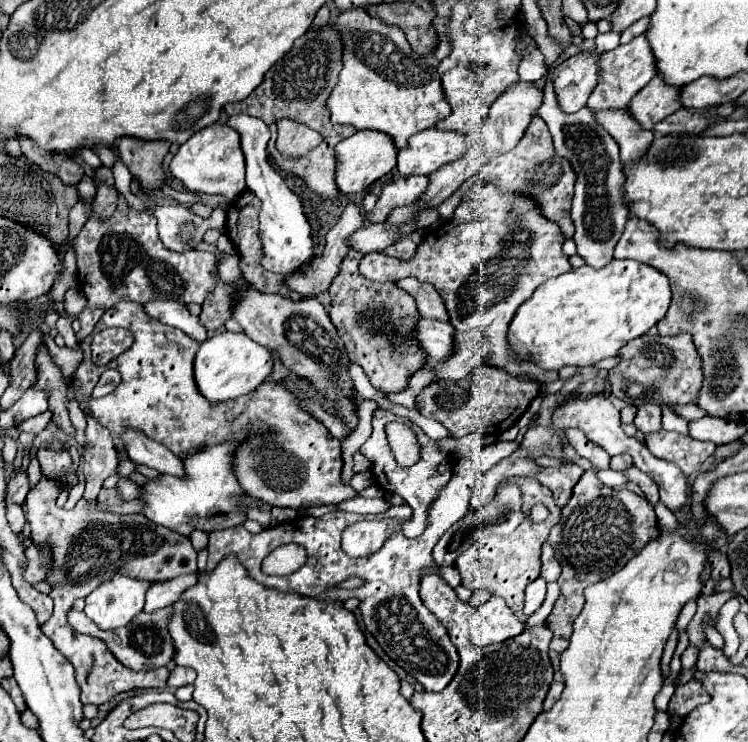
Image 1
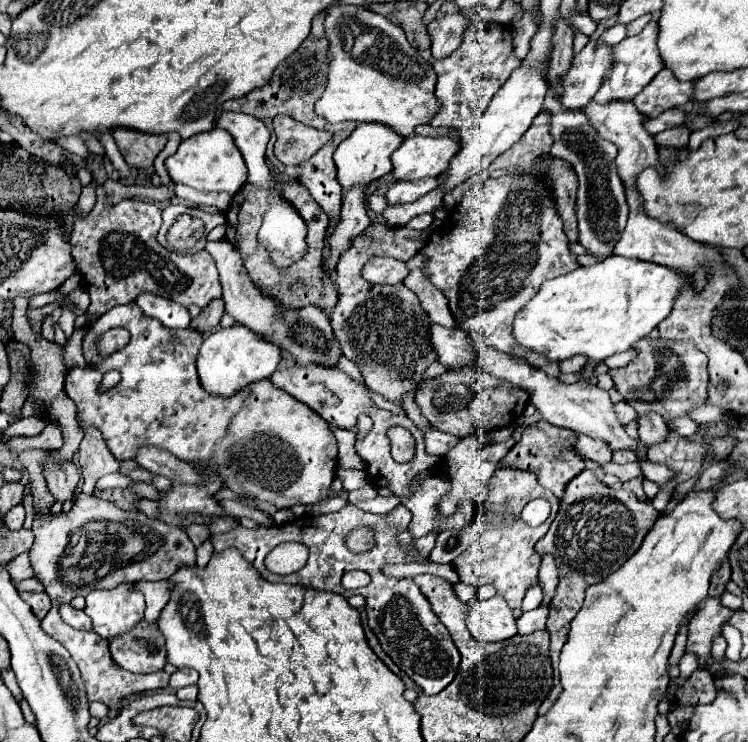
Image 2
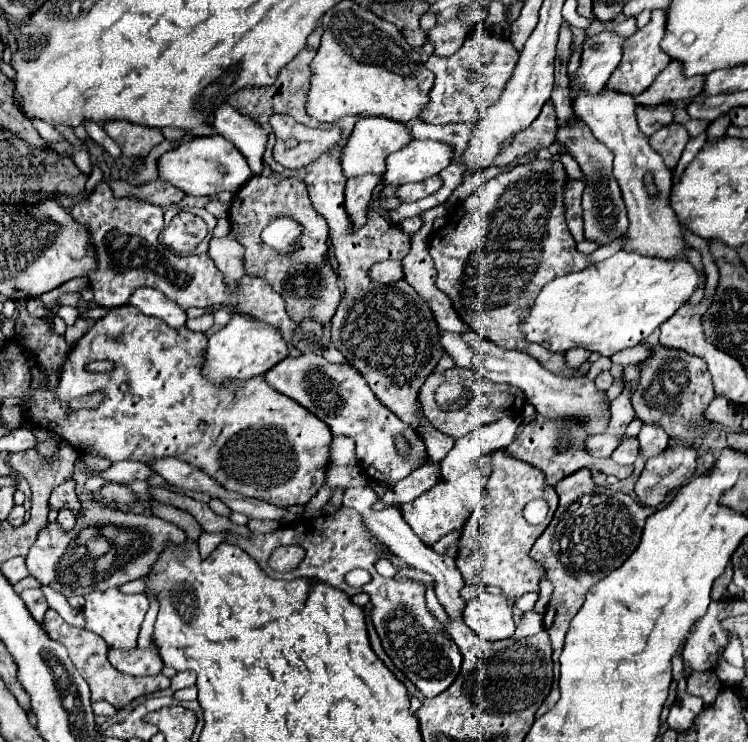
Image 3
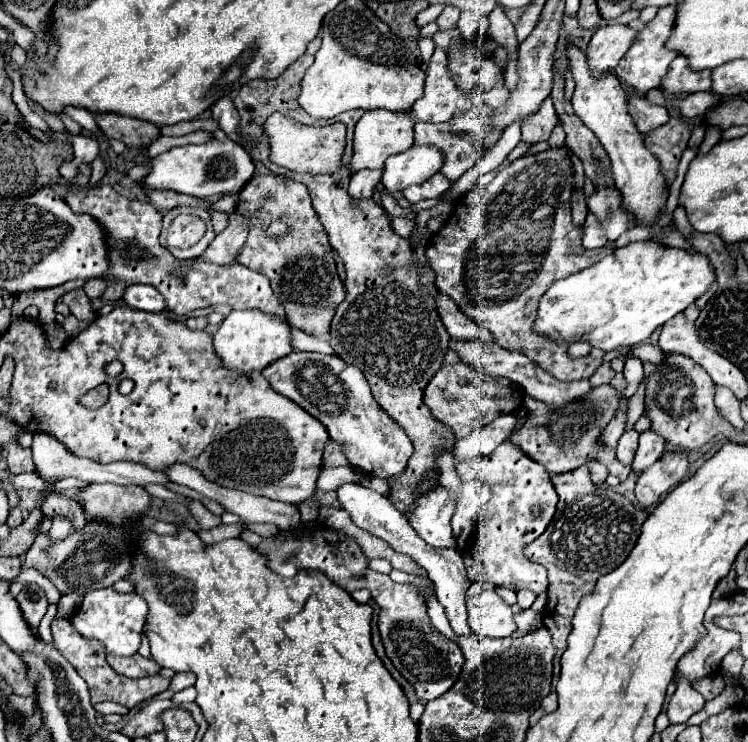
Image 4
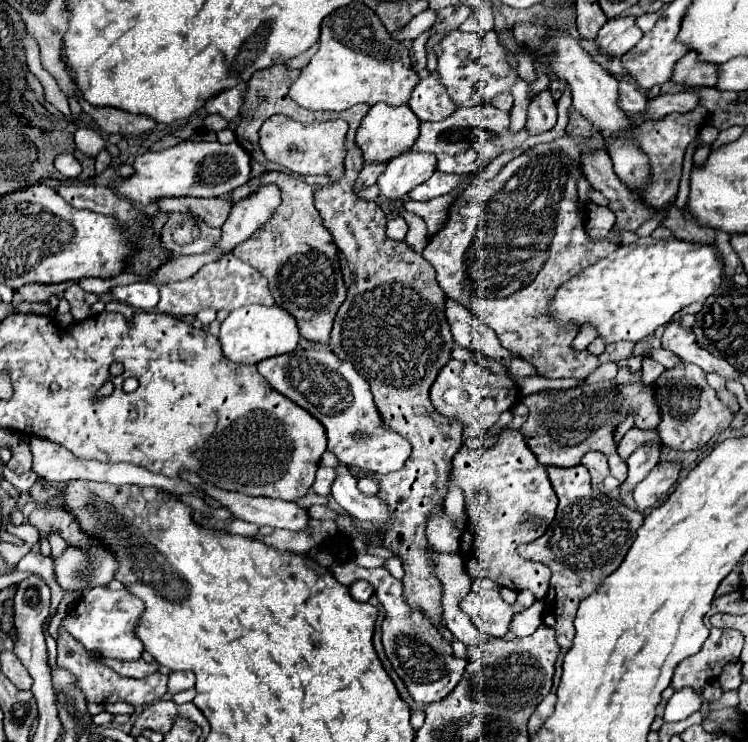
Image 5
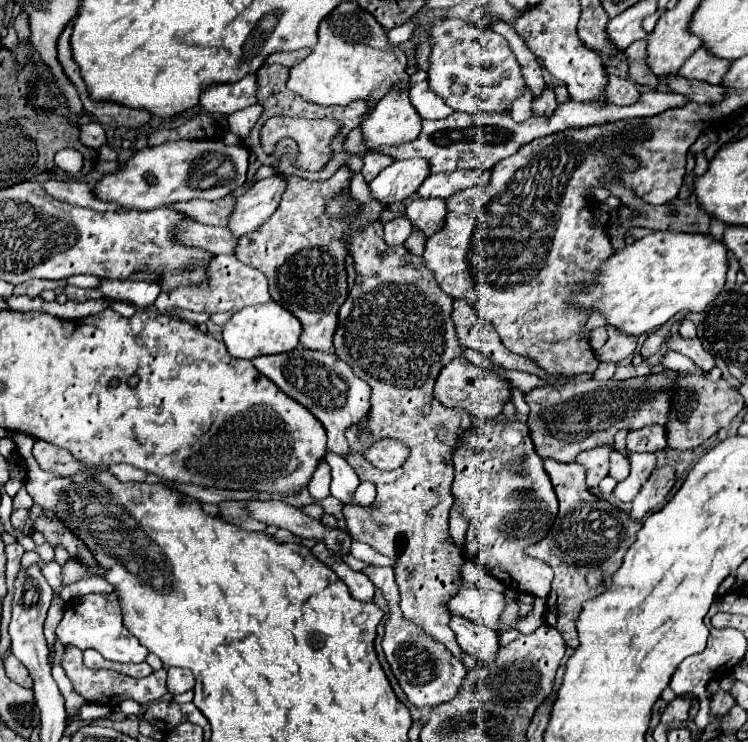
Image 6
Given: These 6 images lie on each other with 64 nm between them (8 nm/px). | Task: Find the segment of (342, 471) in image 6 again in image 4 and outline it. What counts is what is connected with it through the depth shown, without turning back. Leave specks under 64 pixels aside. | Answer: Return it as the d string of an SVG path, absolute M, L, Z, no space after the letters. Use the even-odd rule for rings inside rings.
M342 484L338 490L338 502L340 506L350 514L350 518L354 520L356 526L380 536L382 540L386 540L396 552L404 552L406 556L410 556L418 566L422 566L428 572L428 578L436 584L436 598L438 602L444 606L446 616L450 620L452 630L458 636L468 636L474 630L470 630L468 624L468 612L466 612L466 590L470 588L470 578L466 574L462 556L456 550L436 550L430 548L408 524L408 520L390 504L390 500L370 488L364 488L360 484Z

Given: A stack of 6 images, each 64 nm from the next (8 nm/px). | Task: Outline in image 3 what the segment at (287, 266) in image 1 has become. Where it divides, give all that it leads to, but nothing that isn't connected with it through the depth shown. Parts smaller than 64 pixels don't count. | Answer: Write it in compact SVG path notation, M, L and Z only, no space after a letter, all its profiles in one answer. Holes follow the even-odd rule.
M224 102L214 112L214 128L246 156L254 174L262 172L262 154L268 134L254 120L242 116L228 102ZM274 218L264 230L262 240L266 244L272 244L272 248L278 248L278 252L288 252L290 246L296 242L296 236L300 236L300 224L290 218Z

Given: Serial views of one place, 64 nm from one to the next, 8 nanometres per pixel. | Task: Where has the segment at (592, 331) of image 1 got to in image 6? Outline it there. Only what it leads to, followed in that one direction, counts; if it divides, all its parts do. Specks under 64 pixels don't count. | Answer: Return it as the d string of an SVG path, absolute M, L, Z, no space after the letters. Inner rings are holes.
M652 232L600 266L598 284L590 294L574 292L572 300L590 310L600 310L608 324L620 332L640 336L656 330L678 312L702 312L724 288L728 272L728 248L712 234Z

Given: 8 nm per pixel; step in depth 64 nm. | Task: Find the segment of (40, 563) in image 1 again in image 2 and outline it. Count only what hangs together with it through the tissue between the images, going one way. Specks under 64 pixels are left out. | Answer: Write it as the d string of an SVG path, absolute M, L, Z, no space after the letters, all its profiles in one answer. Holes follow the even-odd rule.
M22 554L22 556L16 556L14 560L10 560L6 564L6 570L8 570L8 574L14 582L20 582L20 580L26 580L26 578L34 576L34 572L30 568L30 562L28 562L28 554Z

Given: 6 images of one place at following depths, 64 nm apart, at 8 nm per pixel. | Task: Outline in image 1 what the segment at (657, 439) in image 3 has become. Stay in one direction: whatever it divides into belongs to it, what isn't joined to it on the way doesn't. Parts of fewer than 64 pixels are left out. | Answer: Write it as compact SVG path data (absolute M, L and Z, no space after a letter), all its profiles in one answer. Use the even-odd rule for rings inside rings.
M642 404L642 408L638 408L638 412L636 412L634 424L644 436L648 436L652 432L660 432L662 430L660 418L662 416L660 416L658 404Z

